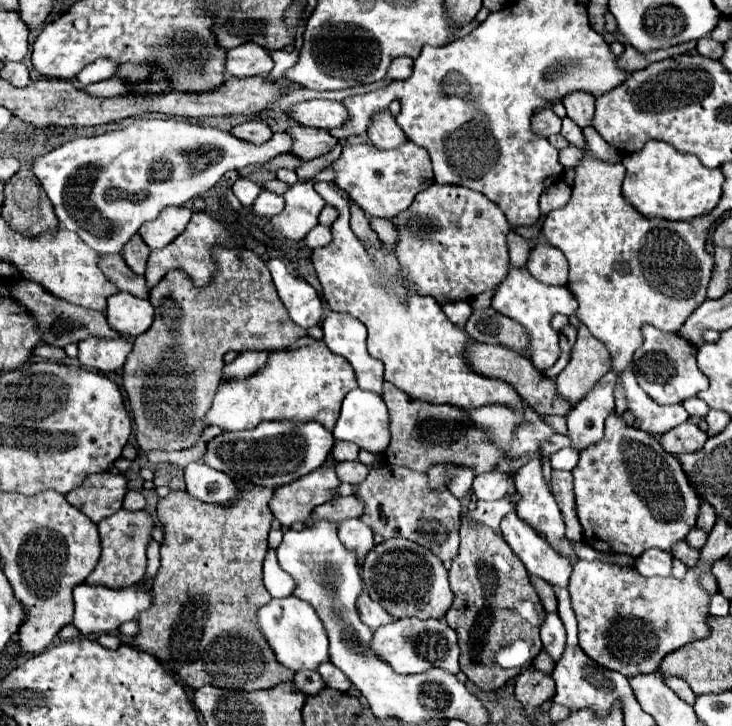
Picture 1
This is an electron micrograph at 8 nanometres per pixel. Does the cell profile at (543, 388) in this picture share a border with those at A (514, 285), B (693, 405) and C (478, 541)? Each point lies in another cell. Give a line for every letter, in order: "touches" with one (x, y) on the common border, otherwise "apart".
A: touches (533, 364)
B: apart
C: apart

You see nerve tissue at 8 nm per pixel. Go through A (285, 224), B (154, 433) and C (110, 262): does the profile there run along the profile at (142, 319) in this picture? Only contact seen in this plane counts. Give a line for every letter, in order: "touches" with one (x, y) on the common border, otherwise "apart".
A: apart
B: touches (152, 321)
C: touches (133, 294)

